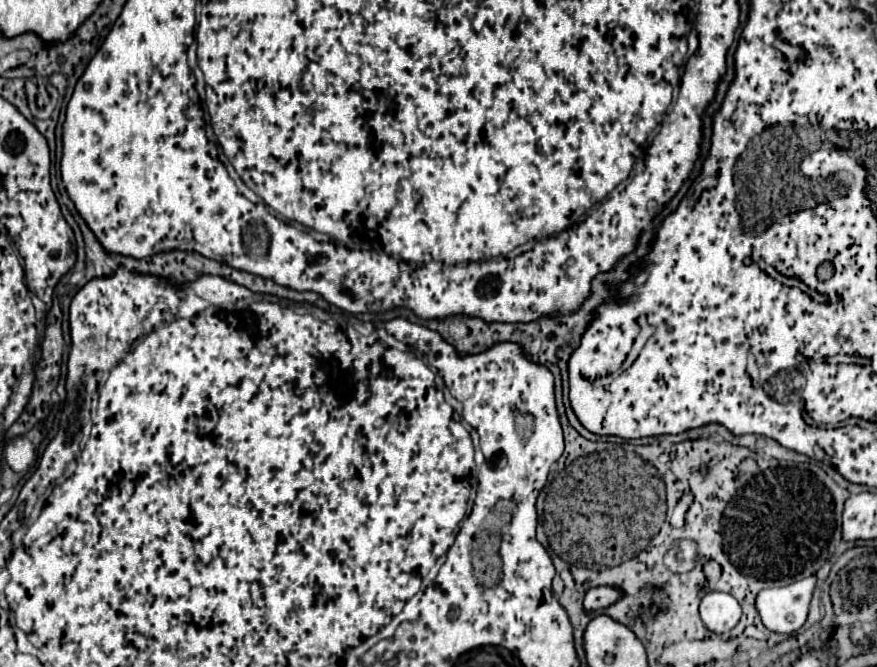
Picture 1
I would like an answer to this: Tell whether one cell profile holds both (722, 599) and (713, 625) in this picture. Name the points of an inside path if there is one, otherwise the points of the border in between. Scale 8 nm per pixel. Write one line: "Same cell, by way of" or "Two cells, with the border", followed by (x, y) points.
Same cell, by way of (714, 614)

